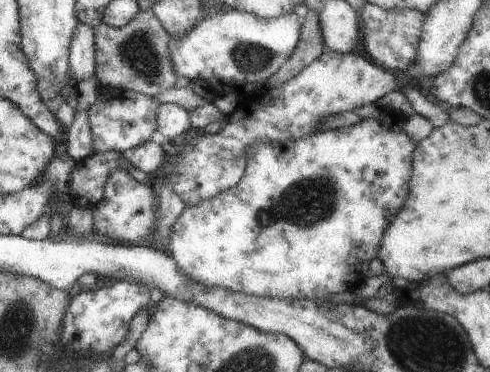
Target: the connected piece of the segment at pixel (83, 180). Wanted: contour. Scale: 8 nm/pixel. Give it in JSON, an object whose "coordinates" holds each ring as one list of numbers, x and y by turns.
{"coordinates":[[117,151,93,153,77,162,71,171,71,181,69,181,71,205,81,209,93,209,103,199,104,186,109,173,115,172,116,169,128,171,128,164,131,164,128,154]]}

